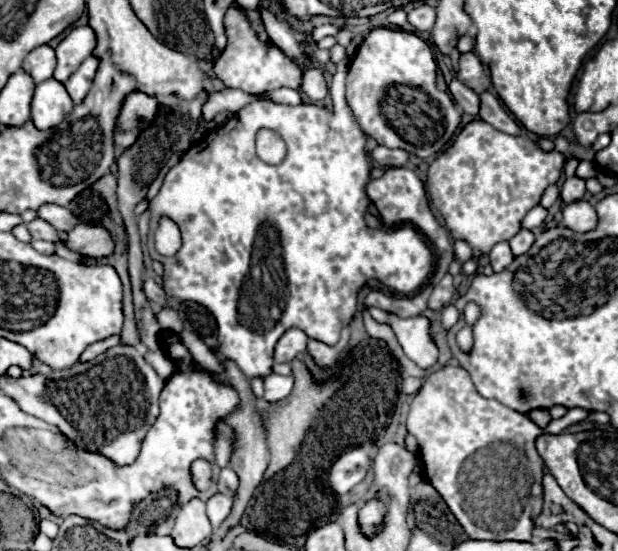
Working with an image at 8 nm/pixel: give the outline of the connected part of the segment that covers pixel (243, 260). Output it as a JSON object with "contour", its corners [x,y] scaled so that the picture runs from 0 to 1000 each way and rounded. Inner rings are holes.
{"contour":[[[565,105],[552,109],[545,116],[545,131],[542,131],[542,163],[539,163],[539,200],[529,200],[526,192],[513,192],[513,189],[487,189],[487,192],[461,192],[461,189],[448,189],[448,185],[435,185],[435,181],[413,181],[403,192],[390,196],[383,207],[377,207],[364,225],[351,229],[348,236],[335,240],[322,258],[316,258],[299,283],[280,301],[273,305],[261,345],[254,348],[254,356],[244,363],[244,421],[241,421],[241,461],[248,472],[257,472],[267,483],[267,497],[264,497],[264,512],[267,512],[267,530],[277,541],[286,544],[312,544],[325,555],[332,555],[351,581],[351,617],[354,617],[354,639],[361,642],[361,650],[377,653],[396,682],[413,686],[413,682],[432,682],[439,679],[439,664],[442,664],[442,632],[448,624],[448,617],[455,613],[458,603],[464,603],[468,595],[481,592],[481,595],[500,595],[500,613],[516,617],[529,628],[542,628],[549,617],[549,603],[552,603],[552,566],[555,566],[555,592],[561,592],[574,570],[574,555],[578,555],[578,534],[581,526],[591,519],[591,512],[604,501],[607,508],[613,508],[617,515],[623,515],[626,523],[646,530],[646,534],[662,534],[681,523],[681,515],[691,508],[697,483],[701,483],[701,465],[697,454],[691,450],[691,443],[681,436],[678,421],[668,417],[668,410],[646,410],[639,417],[604,417],[591,407],[587,388],[597,374],[597,359],[591,348],[591,338],[597,330],[597,287],[594,287],[594,272],[591,272],[591,240],[584,236],[571,200],[565,196],[561,181],[558,181],[558,138],[561,138],[561,123],[565,123]],[[422,232],[439,232],[445,240],[451,240],[451,247],[461,247],[461,261],[464,261],[464,287],[451,298],[451,301],[435,301],[426,290],[416,287],[413,279],[413,243]],[[257,392],[270,392],[277,396],[293,421],[296,432],[296,446],[290,450],[290,457],[277,468],[267,468],[261,461],[251,457],[248,446],[248,421],[257,410]]]}

